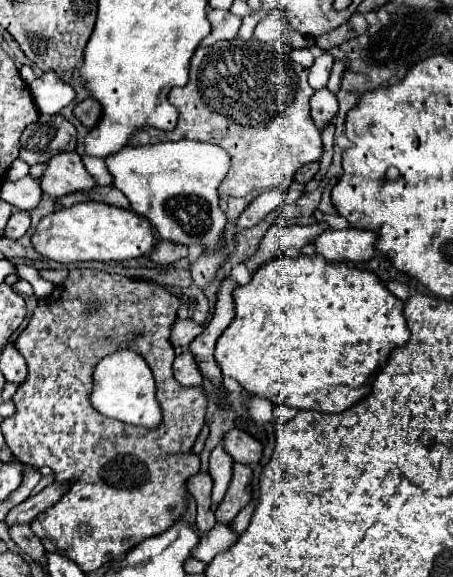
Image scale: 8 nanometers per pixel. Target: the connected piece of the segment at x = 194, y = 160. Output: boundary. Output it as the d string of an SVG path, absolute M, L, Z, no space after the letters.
M167 141L159 145L145 145L145 147L125 147L119 153L113 153L105 159L107 169L113 177L113 185L123 191L129 199L131 209L145 219L151 219L153 227L163 239L183 243L183 245L203 245L205 249L215 249L223 235L225 227L225 213L219 207L219 193L217 187L229 171L229 155L223 147L213 143L199 143L199 141Z

